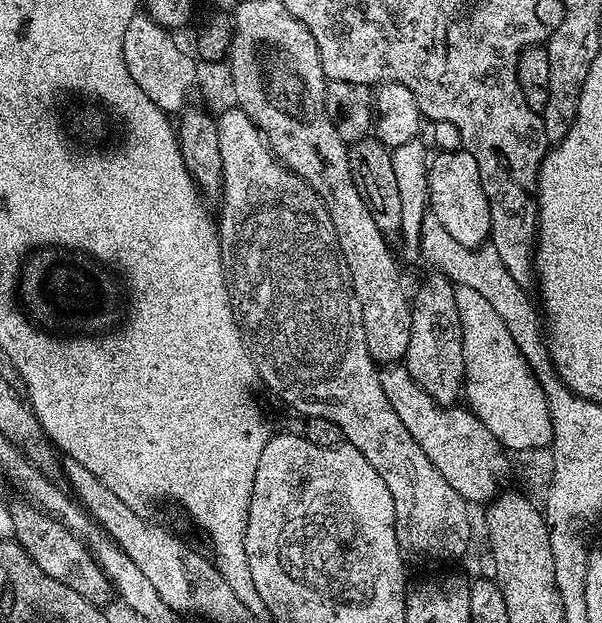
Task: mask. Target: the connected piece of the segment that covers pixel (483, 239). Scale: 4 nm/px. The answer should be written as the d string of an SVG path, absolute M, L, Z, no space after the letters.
M445 150L431 159L428 168L428 205L431 217L437 218L442 228L446 228L446 232L458 240L458 244L474 250L489 241L492 232L490 204L482 188L478 160L474 160L468 150Z

